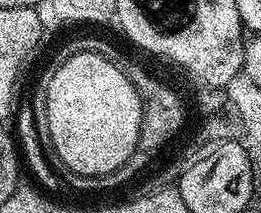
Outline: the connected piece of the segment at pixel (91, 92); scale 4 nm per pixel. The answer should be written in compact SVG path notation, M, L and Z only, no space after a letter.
M94 52L75 54L67 62L54 67L53 77L45 88L43 107L47 116L50 142L58 151L64 167L79 175L107 175L119 170L134 151L139 148L137 139L141 129L141 96L129 77L123 75L107 58L99 58Z

